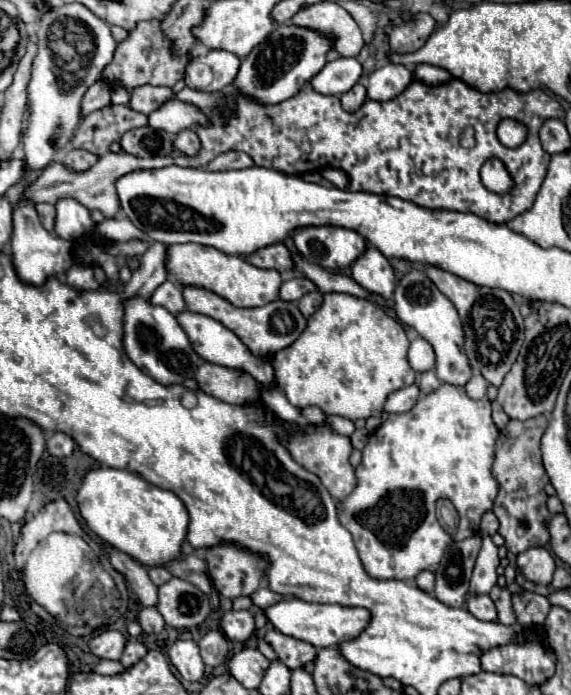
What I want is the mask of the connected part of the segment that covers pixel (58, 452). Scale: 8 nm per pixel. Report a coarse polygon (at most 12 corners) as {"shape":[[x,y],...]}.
{"shape":[[52,433],[46,447],[54,457],[70,457],[74,441],[66,433]]}

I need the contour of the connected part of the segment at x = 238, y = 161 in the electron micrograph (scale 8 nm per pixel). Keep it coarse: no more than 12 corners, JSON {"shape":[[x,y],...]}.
{"shape":[[226,151],[206,165],[208,171],[252,167],[240,151]]}

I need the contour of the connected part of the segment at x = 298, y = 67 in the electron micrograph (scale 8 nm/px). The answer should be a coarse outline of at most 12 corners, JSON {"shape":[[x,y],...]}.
{"shape":[[276,25],[234,87],[282,103],[326,65],[334,39]]}

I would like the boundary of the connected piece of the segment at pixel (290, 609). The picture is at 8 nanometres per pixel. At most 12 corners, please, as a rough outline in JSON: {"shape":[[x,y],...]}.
{"shape":[[282,599],[264,609],[284,635],[318,649],[366,627],[358,607]]}

